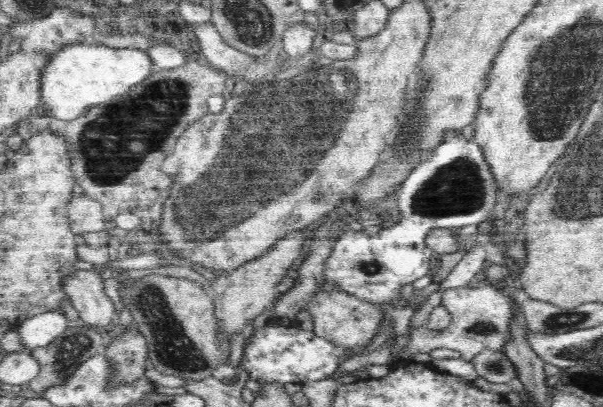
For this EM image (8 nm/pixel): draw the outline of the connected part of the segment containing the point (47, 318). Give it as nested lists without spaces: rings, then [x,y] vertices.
[[[45,311],[23,321],[18,326],[21,349],[27,352],[38,346],[48,345],[59,335],[64,334],[71,322],[61,311]]]

